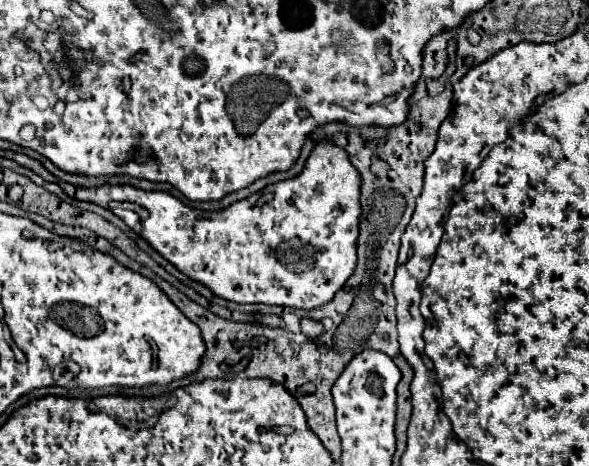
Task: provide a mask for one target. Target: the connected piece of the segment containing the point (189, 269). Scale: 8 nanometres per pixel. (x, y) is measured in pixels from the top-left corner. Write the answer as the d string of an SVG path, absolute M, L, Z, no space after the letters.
M321 142L309 156L305 170L285 182L271 184L263 190L263 194L273 194L271 202L255 204L253 196L247 200L235 202L221 212L207 212L187 208L177 198L167 192L145 192L133 186L99 186L99 188L77 188L71 184L63 184L63 192L75 200L95 202L103 208L111 200L125 200L141 206L141 212L135 210L115 210L133 232L145 238L167 262L171 262L179 272L193 278L195 282L207 286L213 294L239 302L239 304L275 304L275 306L293 306L311 310L327 304L337 290L347 282L357 264L357 224L359 224L359 172L349 162L345 150L333 146L333 142Z

